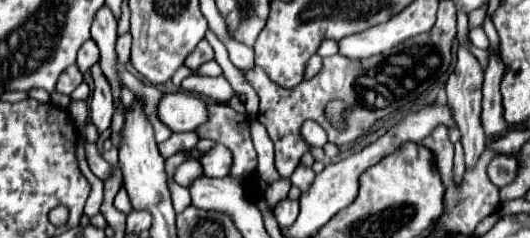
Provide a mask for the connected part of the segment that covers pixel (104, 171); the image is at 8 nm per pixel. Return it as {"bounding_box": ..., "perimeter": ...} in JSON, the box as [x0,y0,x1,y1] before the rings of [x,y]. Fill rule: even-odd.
{"bounding_box":[87,143,113,181],"perimeter":[[[87,143],[87,161],[89,161],[89,169],[91,169],[101,181],[105,181],[105,179],[111,177],[113,167],[111,167],[105,159],[101,159],[101,155],[99,155],[99,151],[97,151],[97,147],[95,147],[93,143]]]}

